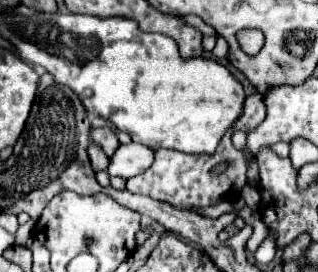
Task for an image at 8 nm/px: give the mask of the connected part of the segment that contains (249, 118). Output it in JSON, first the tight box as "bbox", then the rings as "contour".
{"bbox":[235,92,265,134],"contour":[[[259,92],[247,96],[245,102],[245,110],[241,114],[241,118],[235,122],[235,130],[241,130],[245,134],[249,134],[249,130],[257,128],[261,122],[265,120],[265,104],[263,104],[263,96]]]}

